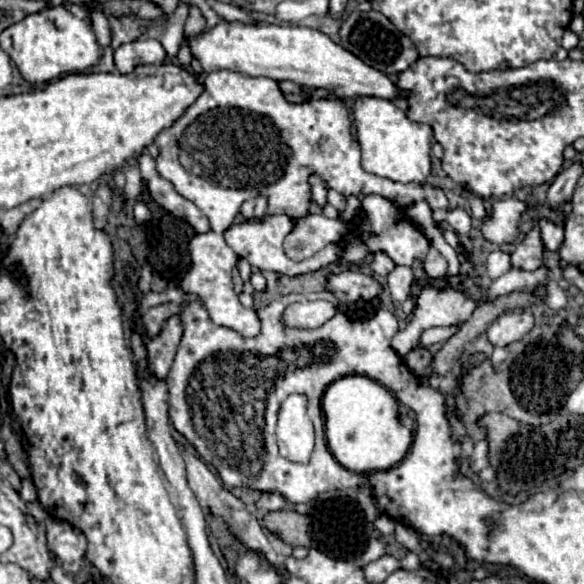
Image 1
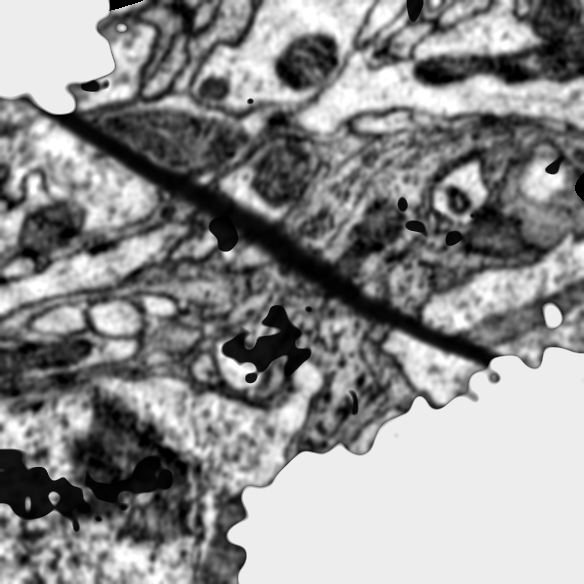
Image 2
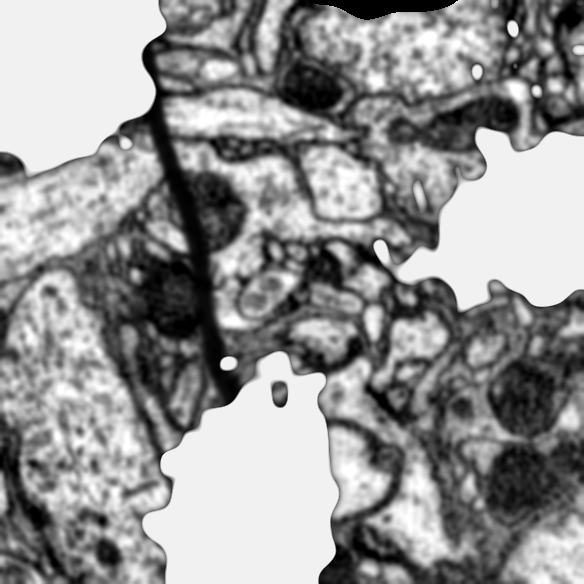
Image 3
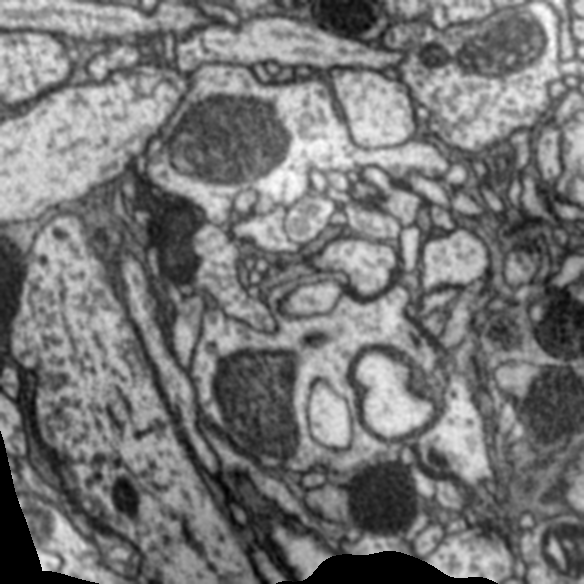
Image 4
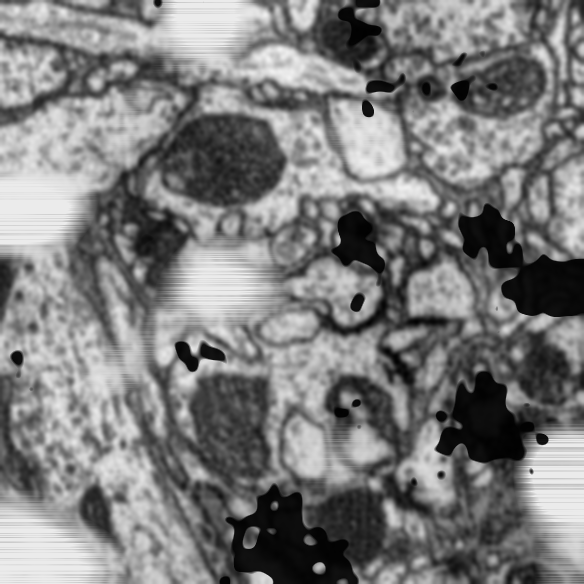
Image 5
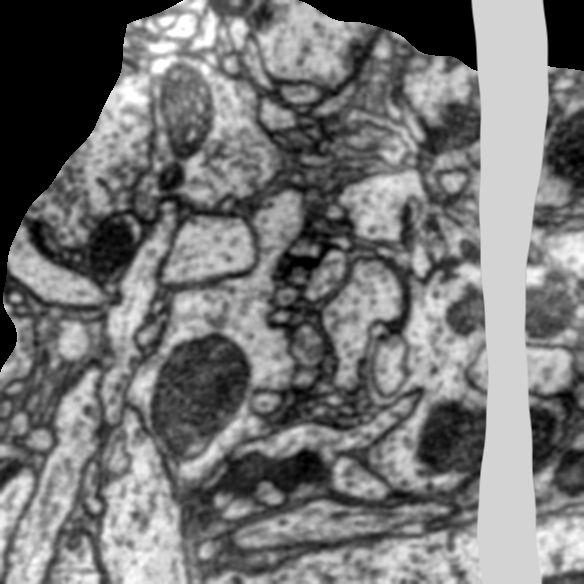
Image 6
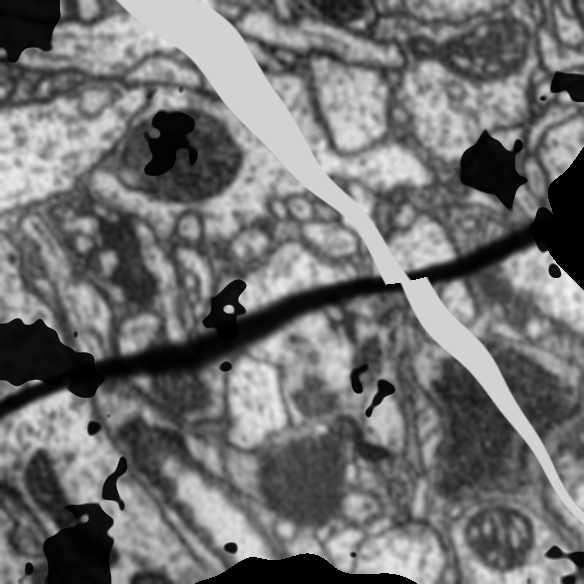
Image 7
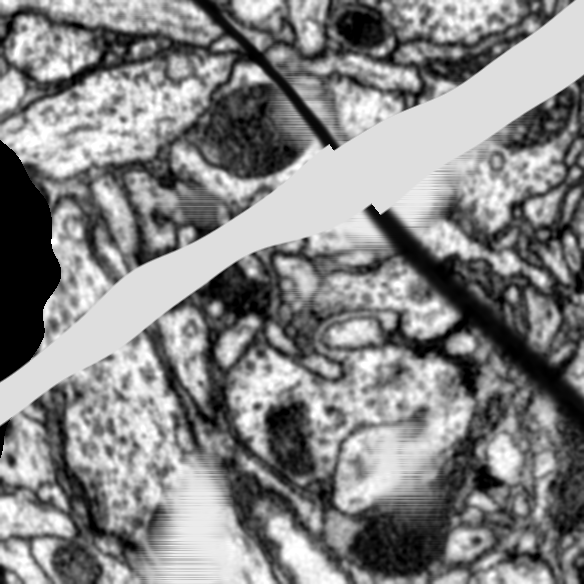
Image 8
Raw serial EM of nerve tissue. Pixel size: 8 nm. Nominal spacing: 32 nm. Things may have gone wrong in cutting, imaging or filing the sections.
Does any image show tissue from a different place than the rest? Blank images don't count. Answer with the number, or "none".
2

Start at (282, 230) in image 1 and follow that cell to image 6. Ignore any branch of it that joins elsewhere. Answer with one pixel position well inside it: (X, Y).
(306, 377)

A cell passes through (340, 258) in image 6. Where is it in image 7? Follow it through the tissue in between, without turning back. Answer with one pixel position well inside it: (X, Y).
(331, 238)

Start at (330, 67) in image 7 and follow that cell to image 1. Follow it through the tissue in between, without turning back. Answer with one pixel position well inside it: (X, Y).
(400, 150)

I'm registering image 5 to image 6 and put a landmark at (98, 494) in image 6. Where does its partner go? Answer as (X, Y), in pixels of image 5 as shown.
(108, 82)

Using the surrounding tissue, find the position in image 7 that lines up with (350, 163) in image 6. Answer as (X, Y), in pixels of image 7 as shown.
(466, 230)

